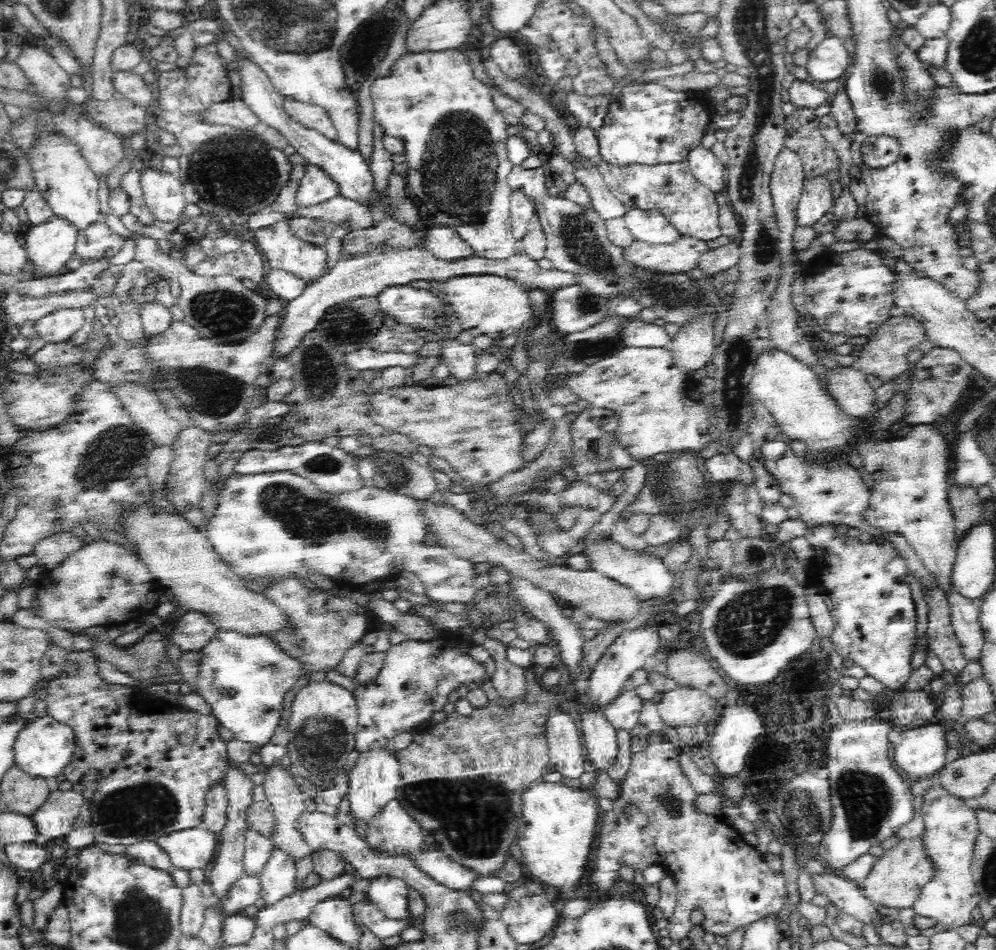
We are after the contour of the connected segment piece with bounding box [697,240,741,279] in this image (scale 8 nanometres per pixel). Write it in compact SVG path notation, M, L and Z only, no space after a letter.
M731 240L726 245L708 249L700 256L697 268L700 268L706 277L712 279L716 274L736 266L740 257L741 248L738 245L738 241Z

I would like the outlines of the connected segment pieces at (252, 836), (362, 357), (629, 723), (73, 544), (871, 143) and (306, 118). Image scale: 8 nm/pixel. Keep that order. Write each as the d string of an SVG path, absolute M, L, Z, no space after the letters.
M252 830L247 831L246 850L243 856L242 868L250 878L259 878L265 864L274 850L272 842Z
M369 347L345 355L349 368L354 368L358 371L388 371L389 369L400 367L406 369L409 373L420 362L420 357L418 353L377 352Z
M624 690L616 702L603 709L605 719L614 730L630 732L639 723L638 717L642 708L642 699L633 690Z
M64 531L40 540L31 554L34 554L38 559L37 566L47 571L60 567L64 560L84 545L84 541L80 538L73 536L70 531Z
M896 135L869 136L860 146L863 161L872 168L886 168L900 158L902 145Z
M283 98L281 104L285 114L298 124L307 129L315 130L330 140L336 140L337 130L331 121L331 117L324 110L315 104L306 104L293 99Z

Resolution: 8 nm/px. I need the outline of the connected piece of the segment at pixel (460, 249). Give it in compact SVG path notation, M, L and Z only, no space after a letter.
M432 226L425 247L444 260L462 260L472 255L472 247L452 228Z

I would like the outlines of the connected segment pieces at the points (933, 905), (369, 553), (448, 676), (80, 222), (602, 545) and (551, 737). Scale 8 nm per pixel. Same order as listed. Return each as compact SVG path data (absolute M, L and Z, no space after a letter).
M941 784L926 788L919 812L926 828L923 842L927 846L928 855L934 859L938 872L936 878L922 888L919 900L913 907L916 916L934 920L936 930L949 931L971 924L972 910L978 907L980 898L971 875L971 862L979 836L977 812L968 809L964 798L950 794Z
M261 472L256 474L231 474L225 481L224 487L218 494L217 505L213 515L209 518L208 525L205 527L209 541L215 548L217 555L222 559L222 562L228 564L232 569L232 573L242 580L256 581L260 577L265 577L271 580L284 580L284 578L308 578L309 575L324 575L330 576L331 580L338 580L338 585L344 584L352 586L355 584L356 589L366 586L369 582L380 582L391 580L395 573L398 573L396 559L403 558L402 568L410 572L414 572L425 588L425 594L436 600L436 602L458 602L469 603L473 601L474 596L479 591L474 586L474 578L478 576L476 568L469 560L461 559L452 552L452 549L442 546L430 546L425 543L425 537L428 534L426 527L426 515L424 514L424 501L419 501L410 498L404 494L396 494L388 492L374 486L366 486L366 488L358 490L358 492L348 492L348 494L326 494L322 492L313 482L310 482L303 476L293 472Z
M440 634L432 640L406 638L399 643L390 645L386 652L386 658L384 658L384 664L376 678L365 683L356 681L354 696L357 700L359 722L355 736L355 749L358 752L366 752L380 745L386 745L394 736L408 732L410 728L415 728L424 720L429 720L434 712L440 712L448 704L452 692L456 692L462 685L482 680L486 676L484 663L470 658L469 653L460 652L462 644L464 644L464 640L458 640L458 638L442 640L442 634Z
M38 132L38 144L26 156L36 177L36 186L53 208L54 214L78 232L86 230L101 218L98 199L99 178L88 168L69 138L54 132Z
M587 533L584 536L584 548L582 548L581 554L588 557L589 570L594 570L604 577L616 580L616 582L634 589L643 600L670 596L672 593L674 578L676 578L675 573L668 569L668 566L663 563L663 559L660 557L655 557L643 551L628 550L611 536L588 538L588 542L586 542L586 538L588 538Z
M552 712L552 716L548 718L547 728L547 745L550 763L554 764L554 770L562 776L562 782L570 783L572 785L579 785L582 774L586 766L586 757L582 752L582 734L578 731L576 724L570 714L565 712Z

